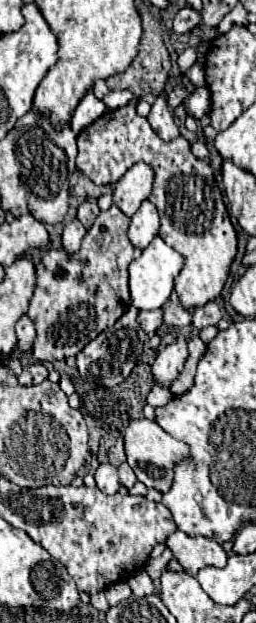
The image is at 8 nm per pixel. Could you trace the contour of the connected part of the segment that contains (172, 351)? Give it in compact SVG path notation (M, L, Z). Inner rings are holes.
M179 335L179 337L175 339L175 343L171 343L171 345L167 345L165 349L159 351L159 355L157 355L157 359L155 359L155 365L153 365L153 375L155 375L155 379L157 379L161 385L169 387L169 385L175 381L175 377L179 375L179 371L183 369L187 357L189 357L187 339L185 339L183 335Z

